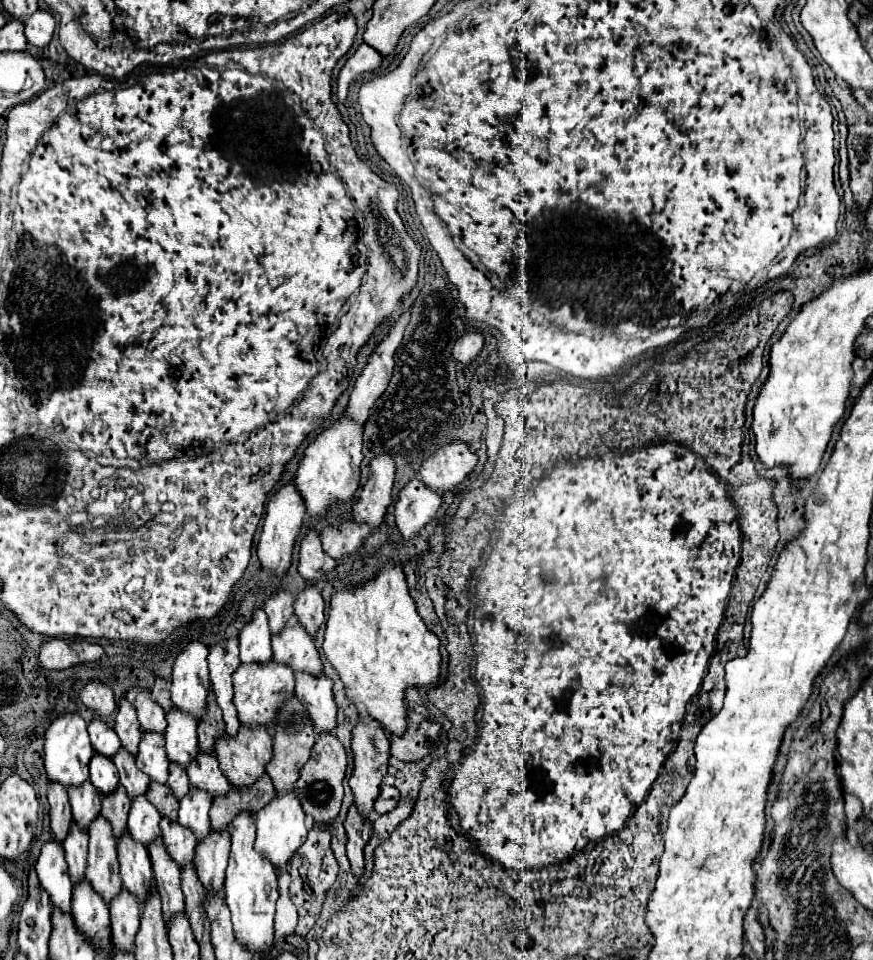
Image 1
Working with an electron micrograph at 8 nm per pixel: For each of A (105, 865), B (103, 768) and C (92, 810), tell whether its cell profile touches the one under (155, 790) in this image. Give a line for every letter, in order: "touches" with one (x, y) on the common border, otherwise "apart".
A: apart
B: apart
C: apart

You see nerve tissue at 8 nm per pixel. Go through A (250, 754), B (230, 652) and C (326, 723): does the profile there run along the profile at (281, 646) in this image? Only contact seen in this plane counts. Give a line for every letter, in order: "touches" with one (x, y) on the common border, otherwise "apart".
A: apart
B: apart
C: touches (309, 674)

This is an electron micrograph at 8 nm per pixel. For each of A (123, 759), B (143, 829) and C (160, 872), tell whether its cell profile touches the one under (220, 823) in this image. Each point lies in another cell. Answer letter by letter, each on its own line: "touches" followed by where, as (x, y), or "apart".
A: apart
B: apart
C: apart

